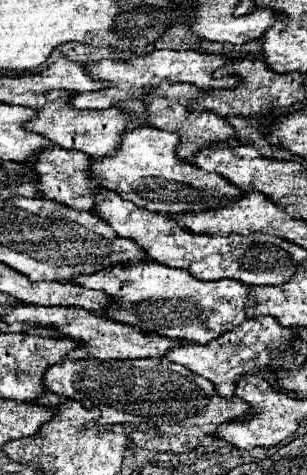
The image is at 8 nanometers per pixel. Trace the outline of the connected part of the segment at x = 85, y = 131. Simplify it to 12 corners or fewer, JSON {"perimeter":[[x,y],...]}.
{"perimeter":[[64,90],[25,128],[93,158],[115,152],[131,116],[77,110]]}

